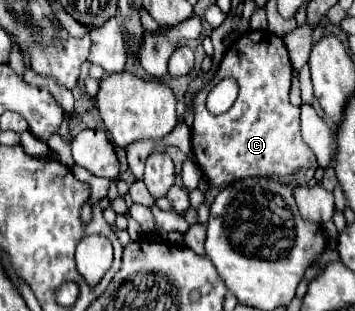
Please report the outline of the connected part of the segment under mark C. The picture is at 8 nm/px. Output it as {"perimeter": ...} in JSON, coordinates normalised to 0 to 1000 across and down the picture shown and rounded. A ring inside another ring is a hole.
{"perimeter":[[[710,100],[676,113],[648,158],[637,164],[637,183],[625,196],[620,235],[558,299],[558,312],[541,325],[546,331],[546,415],[541,415],[541,498],[552,511],[552,531],[569,543],[592,595],[631,595],[654,582],[676,582],[693,569],[744,569],[744,563],[789,563],[811,569],[845,543],[890,543],[890,498],[885,486],[851,453],[845,434],[845,350],[817,331],[817,273],[823,273],[823,203],[806,164],[806,145],[794,119],[761,106],[761,100],[721,100],[721,138],[704,113]],[[631,241],[659,241],[670,260],[676,299],[665,331],[631,363],[631,370],[597,370],[580,350],[580,312],[586,293],[631,248]]]}

